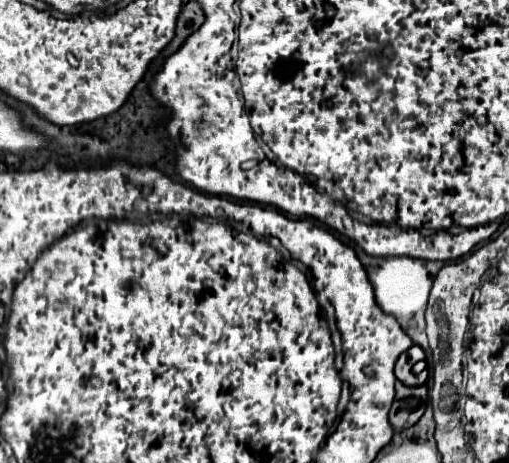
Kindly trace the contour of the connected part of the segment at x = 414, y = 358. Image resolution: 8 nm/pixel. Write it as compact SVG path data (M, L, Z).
M413 345L409 351L405 351L395 365L397 379L405 385L425 385L425 381L429 379L429 371L425 369L425 373L413 373L413 365L421 359L425 359L425 351L421 347Z

